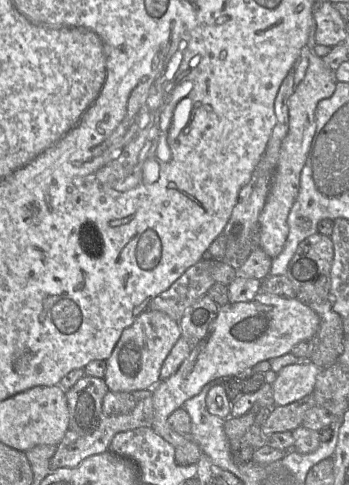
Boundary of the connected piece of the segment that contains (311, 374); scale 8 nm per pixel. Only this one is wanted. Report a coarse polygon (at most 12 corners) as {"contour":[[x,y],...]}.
{"contour":[[310,361],[277,373],[276,406],[312,394],[320,368]]}

